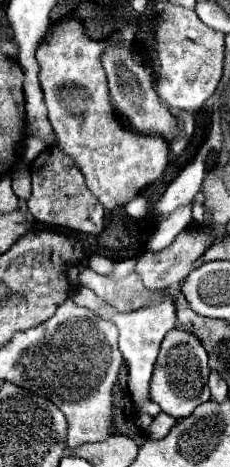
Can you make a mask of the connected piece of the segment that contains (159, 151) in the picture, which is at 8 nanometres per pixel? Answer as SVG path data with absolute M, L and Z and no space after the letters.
M69 19L51 27L47 37L43 39L43 45L39 45L37 49L37 61L41 65L39 81L45 95L49 121L57 137L57 145L69 157L73 157L75 165L79 165L79 169L85 175L87 187L91 189L91 193L95 193L95 197L103 203L103 207L113 209L131 201L145 185L153 183L163 175L167 167L169 145L161 137L139 137L137 133L131 133L117 121L109 105L109 89L107 89L105 71L101 65L101 55L107 49L107 45L109 45L107 41L91 41L83 33L83 29L79 29L79 21Z

